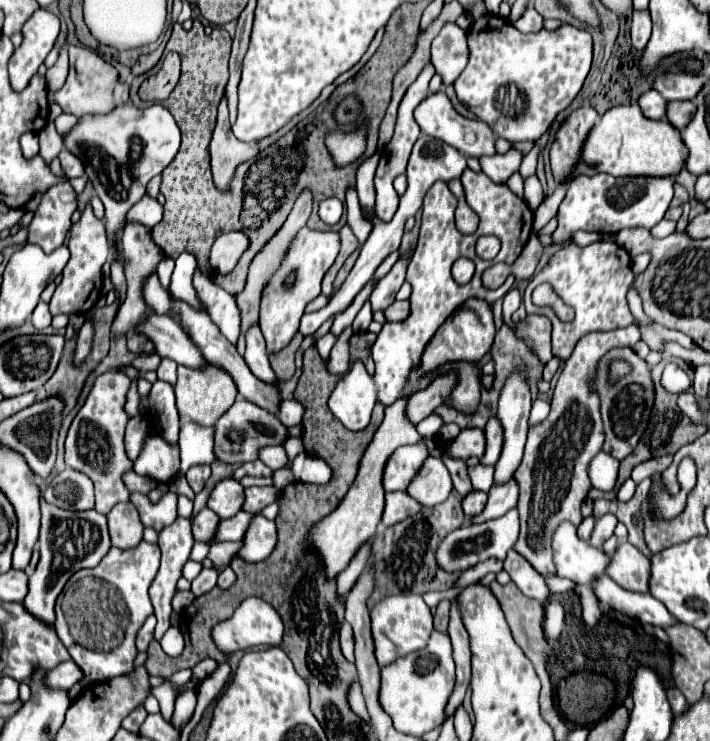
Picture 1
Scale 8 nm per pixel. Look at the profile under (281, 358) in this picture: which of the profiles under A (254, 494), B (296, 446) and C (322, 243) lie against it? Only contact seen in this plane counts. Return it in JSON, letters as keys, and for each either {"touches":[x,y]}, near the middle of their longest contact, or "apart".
{"A":"apart","B":"apart","C":{"touches":[282,349]}}

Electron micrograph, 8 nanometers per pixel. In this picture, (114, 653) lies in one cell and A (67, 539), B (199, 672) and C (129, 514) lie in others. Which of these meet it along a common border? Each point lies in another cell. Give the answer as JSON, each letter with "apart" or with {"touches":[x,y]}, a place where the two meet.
{"A":{"touches":[86,567]},"B":"apart","C":{"touches":[127,548]}}

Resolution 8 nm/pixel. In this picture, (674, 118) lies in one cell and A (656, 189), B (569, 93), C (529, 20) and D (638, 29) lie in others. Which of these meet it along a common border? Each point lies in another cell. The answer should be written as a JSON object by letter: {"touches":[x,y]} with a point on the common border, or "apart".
{"A":"apart","B":"apart","C":"apart","D":"apart"}

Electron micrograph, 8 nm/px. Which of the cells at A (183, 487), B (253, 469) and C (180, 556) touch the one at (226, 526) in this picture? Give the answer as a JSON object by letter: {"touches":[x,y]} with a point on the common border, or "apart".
{"A":"apart","B":"apart","C":"apart"}

